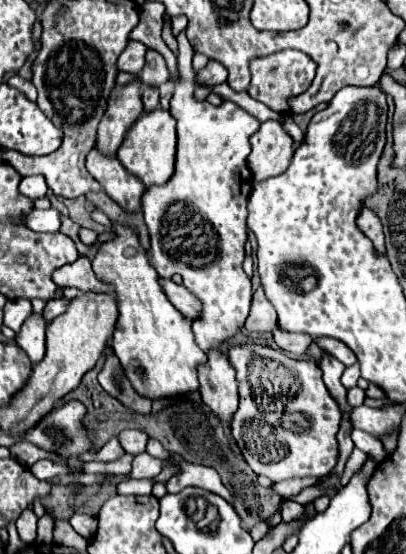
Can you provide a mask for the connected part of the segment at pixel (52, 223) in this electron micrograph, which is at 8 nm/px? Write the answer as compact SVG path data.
M54 208L30 210L26 216L22 216L22 224L26 224L34 232L58 232L60 230L60 214Z

